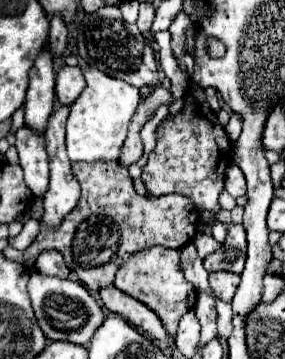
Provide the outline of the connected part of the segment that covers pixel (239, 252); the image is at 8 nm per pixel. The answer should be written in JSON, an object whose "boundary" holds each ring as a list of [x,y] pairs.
{"boundary":[[[228,214],[228,236],[224,244],[204,260],[206,272],[234,272],[242,274],[246,262],[246,230],[242,224],[232,222]]]}

